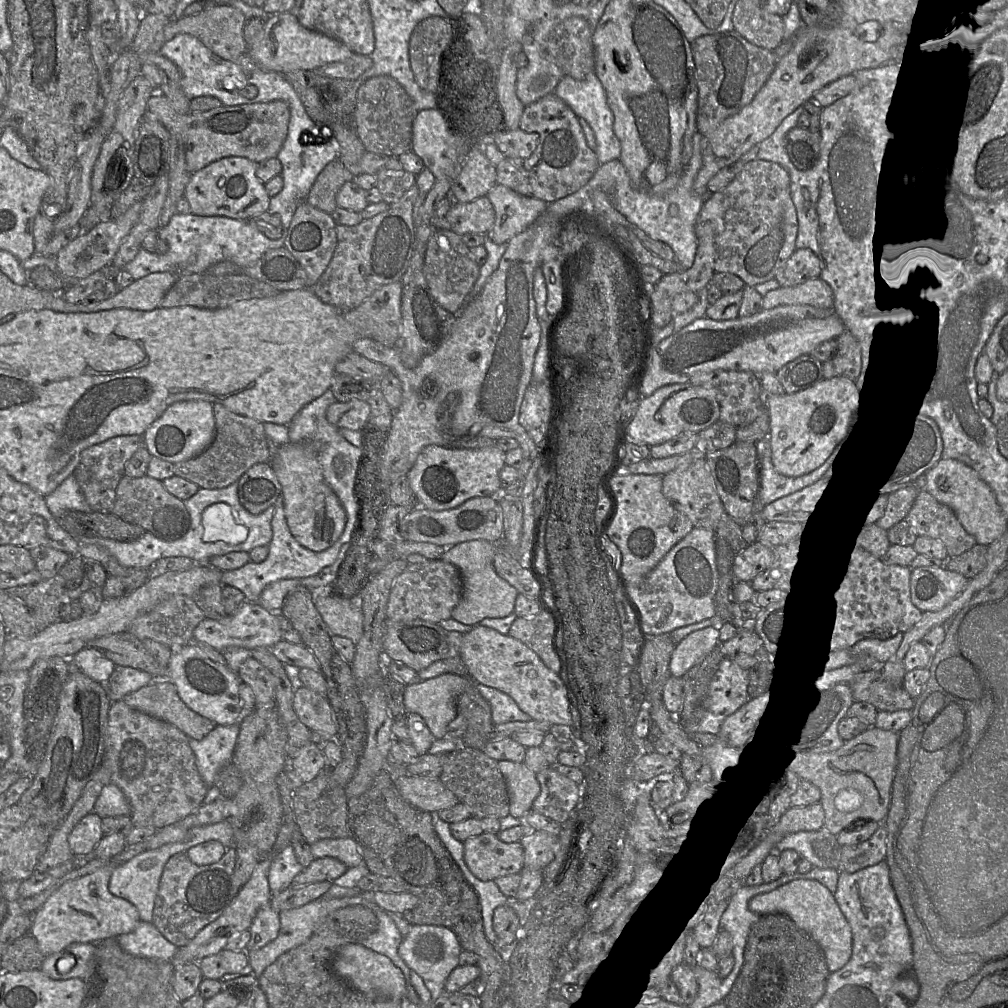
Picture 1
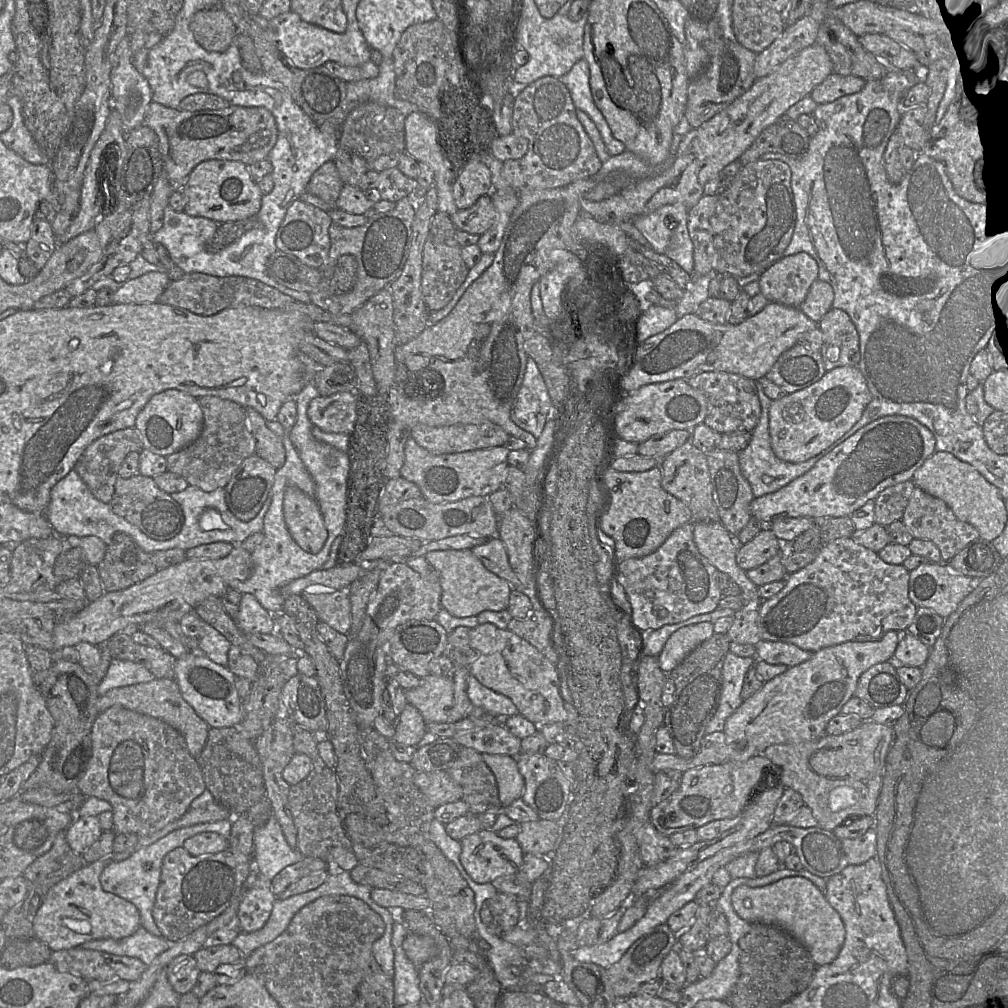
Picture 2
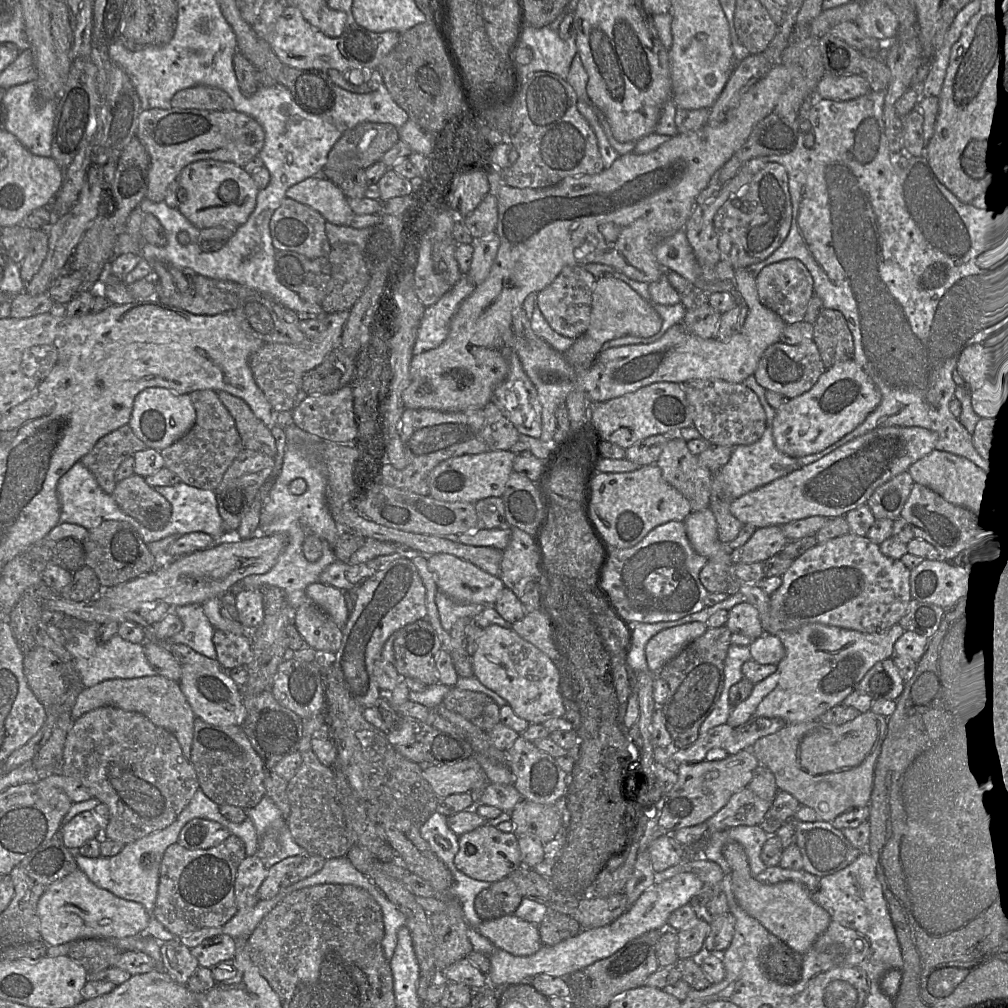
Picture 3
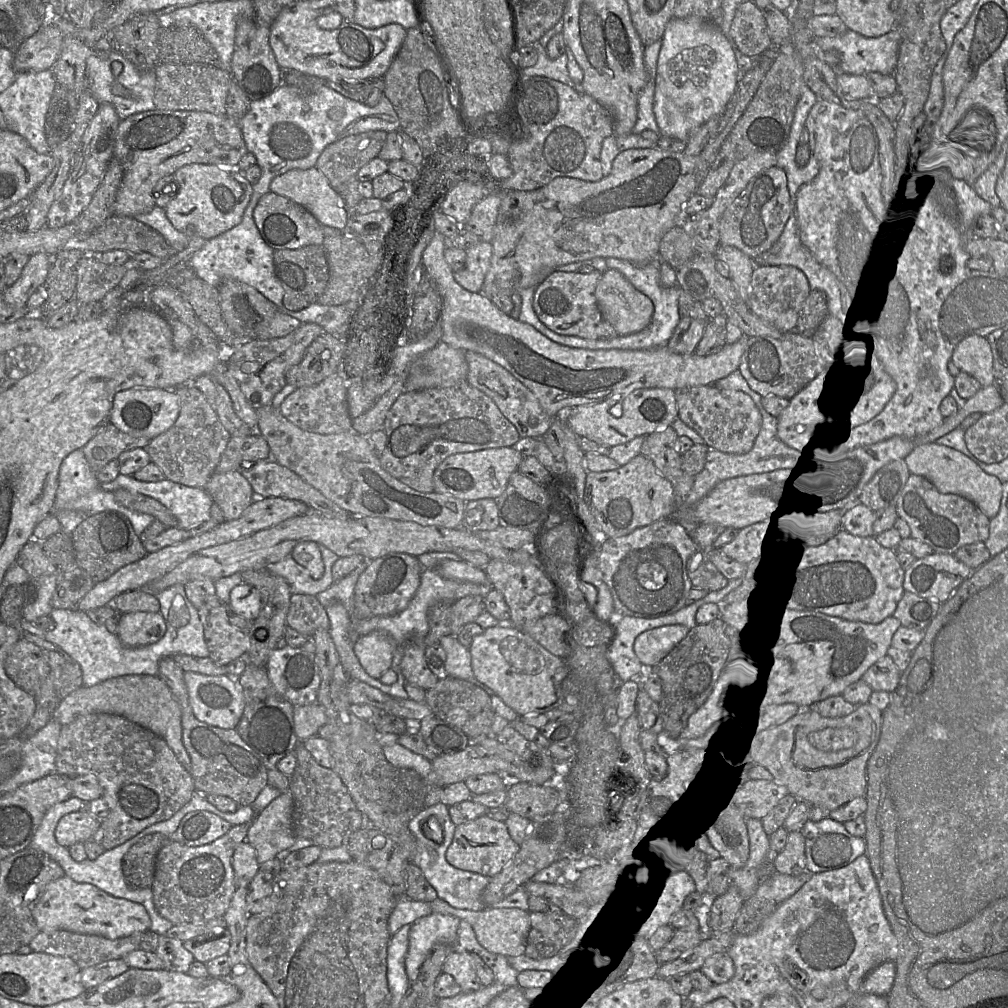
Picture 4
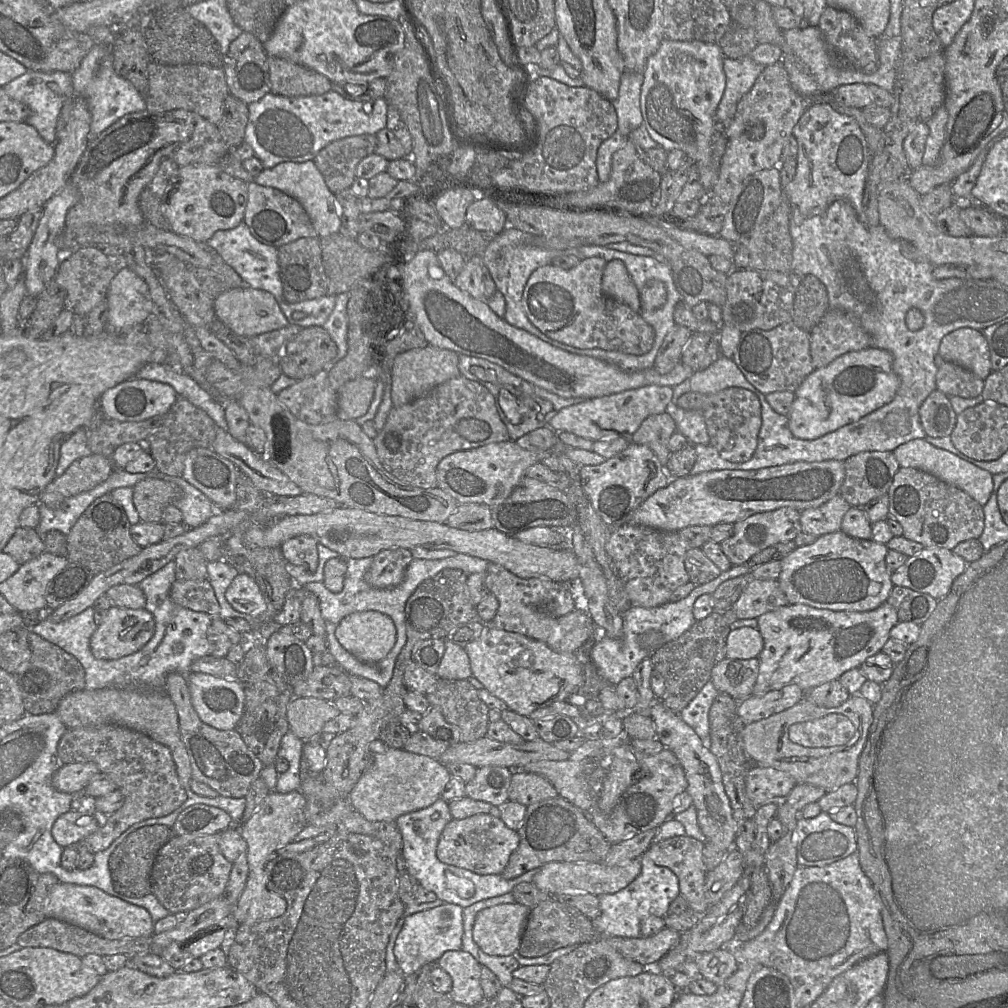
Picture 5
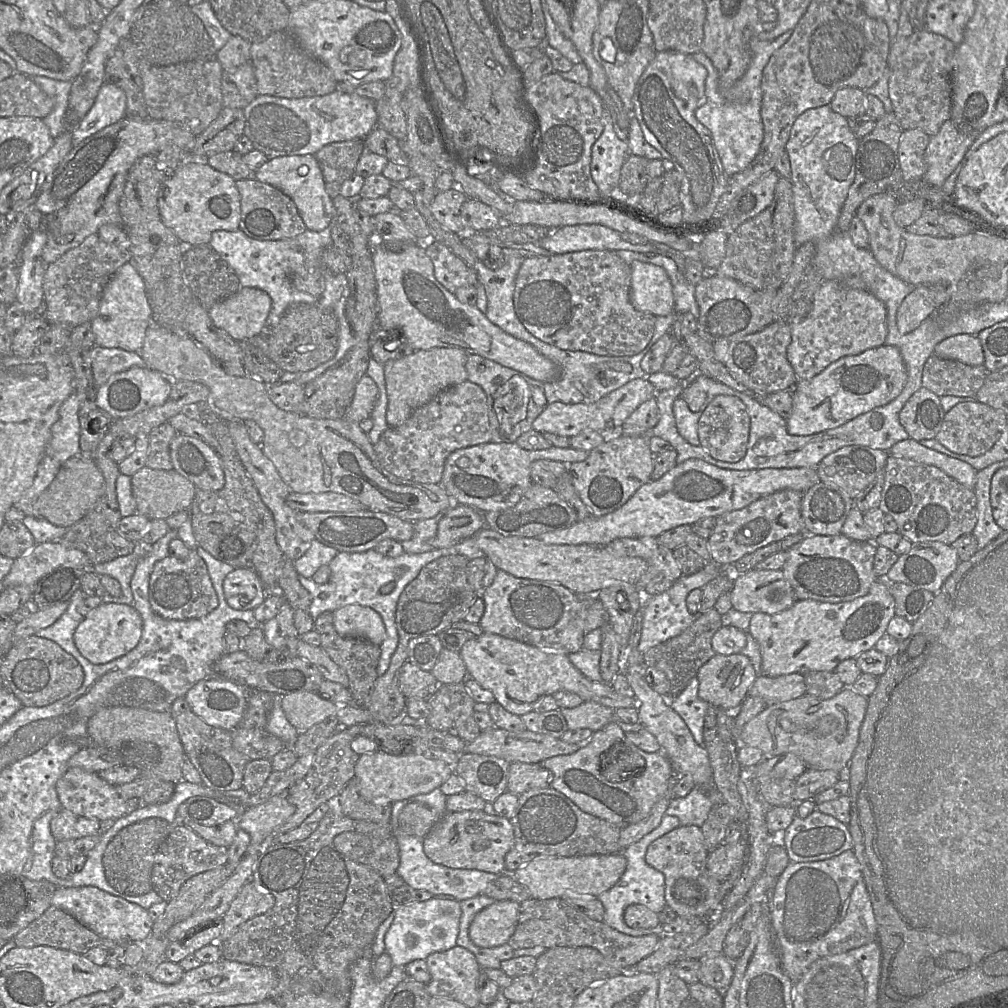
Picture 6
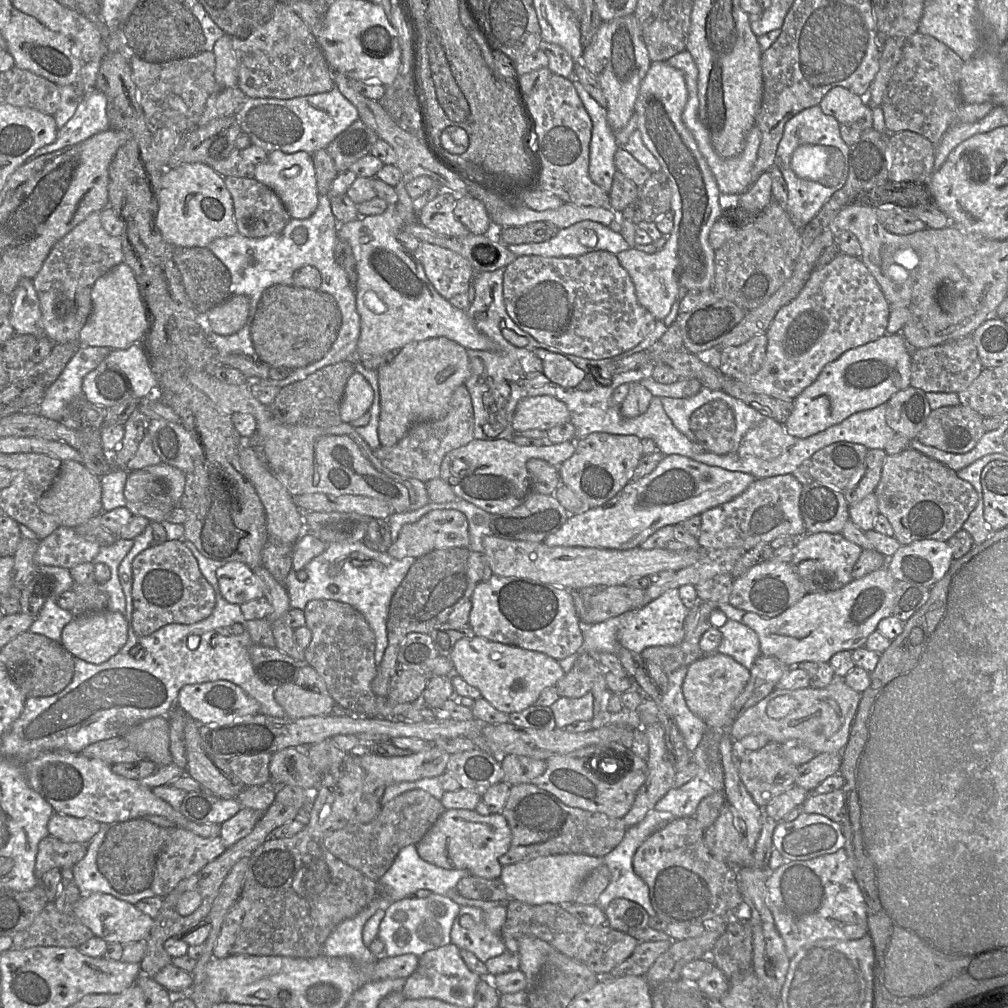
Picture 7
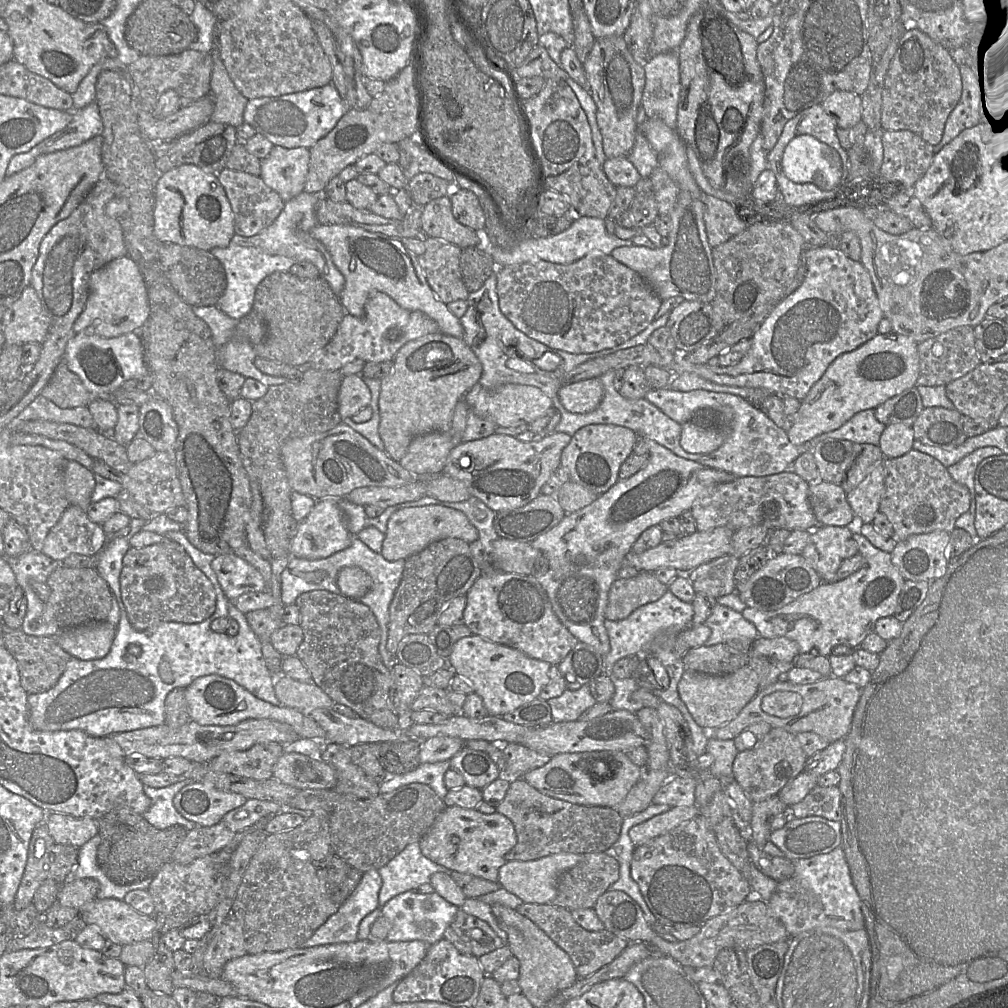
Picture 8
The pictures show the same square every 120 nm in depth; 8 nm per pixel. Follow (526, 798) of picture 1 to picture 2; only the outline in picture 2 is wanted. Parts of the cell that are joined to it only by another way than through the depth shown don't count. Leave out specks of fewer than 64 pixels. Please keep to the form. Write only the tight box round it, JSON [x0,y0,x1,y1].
[481,754,525,807]

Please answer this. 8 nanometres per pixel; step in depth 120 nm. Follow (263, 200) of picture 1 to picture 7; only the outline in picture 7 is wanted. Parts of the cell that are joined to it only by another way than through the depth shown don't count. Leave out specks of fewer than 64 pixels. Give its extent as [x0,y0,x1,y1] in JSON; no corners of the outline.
[156,162,239,247]

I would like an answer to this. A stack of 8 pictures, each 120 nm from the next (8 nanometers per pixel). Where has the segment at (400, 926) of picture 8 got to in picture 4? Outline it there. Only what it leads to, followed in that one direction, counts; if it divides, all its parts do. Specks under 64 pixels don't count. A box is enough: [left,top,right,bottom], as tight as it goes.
[405,913,460,985]

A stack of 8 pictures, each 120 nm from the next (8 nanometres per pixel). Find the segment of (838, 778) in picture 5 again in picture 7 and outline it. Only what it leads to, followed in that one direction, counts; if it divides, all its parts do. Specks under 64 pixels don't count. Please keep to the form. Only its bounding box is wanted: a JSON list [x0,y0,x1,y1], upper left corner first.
[726,678,861,754]

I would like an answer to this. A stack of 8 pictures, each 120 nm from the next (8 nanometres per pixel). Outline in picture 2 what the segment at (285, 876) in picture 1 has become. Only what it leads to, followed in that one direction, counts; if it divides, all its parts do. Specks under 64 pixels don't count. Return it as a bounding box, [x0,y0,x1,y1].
[253,815,307,881]

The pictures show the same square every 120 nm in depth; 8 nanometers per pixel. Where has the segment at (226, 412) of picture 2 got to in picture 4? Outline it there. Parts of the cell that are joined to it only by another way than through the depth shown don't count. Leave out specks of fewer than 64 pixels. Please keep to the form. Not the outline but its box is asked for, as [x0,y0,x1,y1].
[146,383,231,488]

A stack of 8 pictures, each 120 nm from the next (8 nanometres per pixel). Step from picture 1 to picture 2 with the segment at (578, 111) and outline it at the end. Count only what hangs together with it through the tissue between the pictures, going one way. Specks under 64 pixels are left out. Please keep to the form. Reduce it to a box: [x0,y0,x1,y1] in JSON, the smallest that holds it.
[558,59,625,156]

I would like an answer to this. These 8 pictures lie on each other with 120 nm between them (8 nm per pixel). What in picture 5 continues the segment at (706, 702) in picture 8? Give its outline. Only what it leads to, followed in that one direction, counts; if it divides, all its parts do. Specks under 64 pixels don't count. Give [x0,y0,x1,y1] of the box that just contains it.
[710,657,758,702]

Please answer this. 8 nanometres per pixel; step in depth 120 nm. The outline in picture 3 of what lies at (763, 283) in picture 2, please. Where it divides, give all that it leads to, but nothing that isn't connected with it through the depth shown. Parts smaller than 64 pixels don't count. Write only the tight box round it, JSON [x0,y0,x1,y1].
[755,258,815,324]

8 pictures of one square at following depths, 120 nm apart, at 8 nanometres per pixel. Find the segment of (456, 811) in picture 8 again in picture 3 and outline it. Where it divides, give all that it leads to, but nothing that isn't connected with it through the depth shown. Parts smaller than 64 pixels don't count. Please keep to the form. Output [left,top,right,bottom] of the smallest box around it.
[454,822,523,883]

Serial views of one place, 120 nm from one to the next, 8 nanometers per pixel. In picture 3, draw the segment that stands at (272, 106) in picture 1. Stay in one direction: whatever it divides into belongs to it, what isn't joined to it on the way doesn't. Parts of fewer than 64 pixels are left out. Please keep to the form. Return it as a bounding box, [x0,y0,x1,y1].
[136,109,265,201]

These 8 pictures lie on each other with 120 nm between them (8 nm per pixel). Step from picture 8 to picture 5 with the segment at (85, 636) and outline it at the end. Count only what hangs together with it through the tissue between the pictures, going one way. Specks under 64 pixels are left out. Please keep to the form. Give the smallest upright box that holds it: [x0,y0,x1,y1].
[91,606,155,660]

